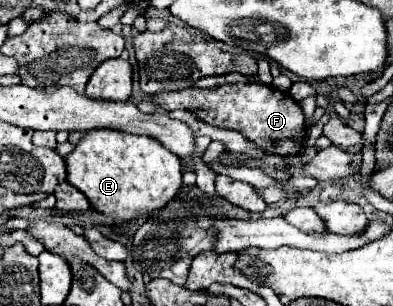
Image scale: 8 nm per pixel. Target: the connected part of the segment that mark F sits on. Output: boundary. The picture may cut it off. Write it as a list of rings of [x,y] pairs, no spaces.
[[[262,82],[224,84],[208,90],[192,86],[178,92],[154,94],[154,102],[164,110],[176,110],[176,108],[190,110],[196,118],[212,126],[238,130],[268,154],[286,156],[286,154],[300,154],[304,150],[306,128],[300,104],[294,98],[288,98],[286,94],[276,90],[274,86],[266,86]]]

